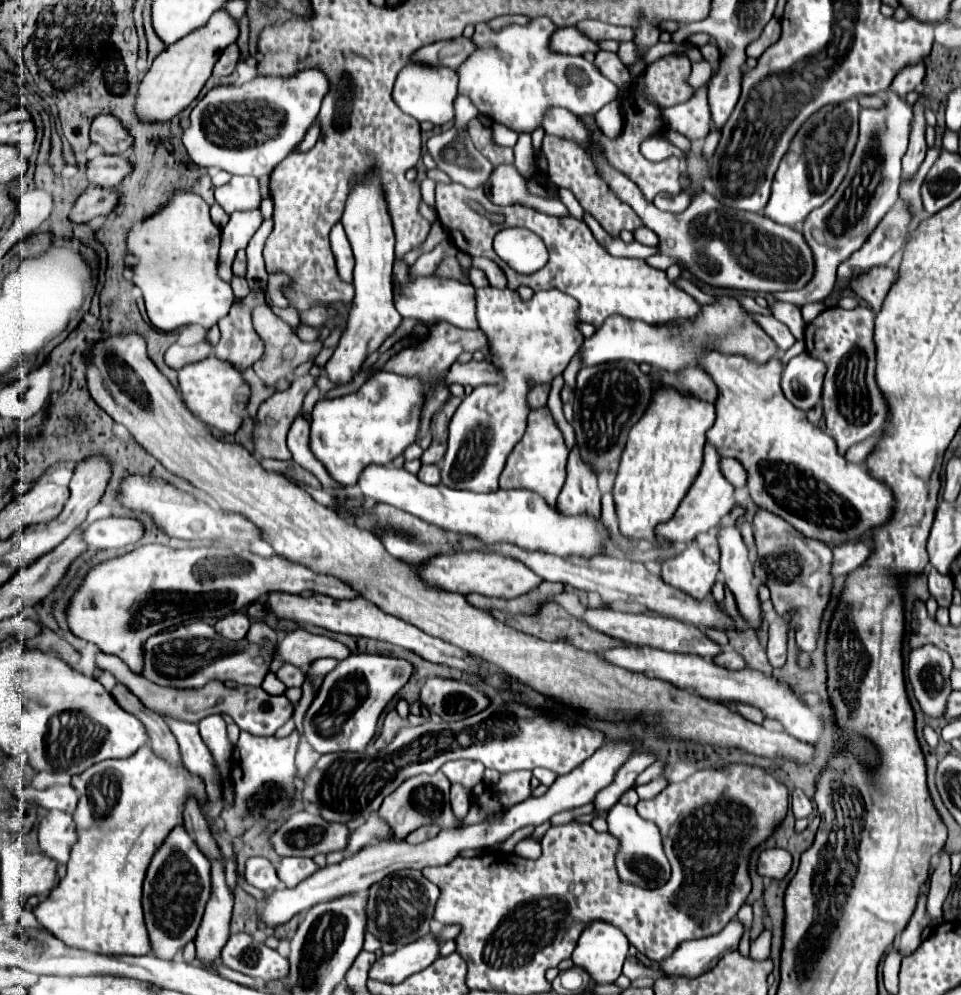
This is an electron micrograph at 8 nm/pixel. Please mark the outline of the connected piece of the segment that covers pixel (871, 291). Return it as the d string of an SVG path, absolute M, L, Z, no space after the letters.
M874 266L868 272L854 276L848 286L856 294L856 298L864 300L874 312L880 312L882 302L896 280L898 280L898 272L894 268Z

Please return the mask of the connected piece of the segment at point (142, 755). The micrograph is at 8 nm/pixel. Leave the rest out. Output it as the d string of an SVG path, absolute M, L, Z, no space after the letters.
M146 744L130 758L106 760L90 766L84 774L72 776L72 786L80 794L80 800L74 812L78 840L70 852L68 874L64 880L60 880L52 894L38 904L34 914L48 932L70 948L110 956L144 956L150 952L150 940L142 914L142 882L148 864L170 830L184 822L184 808L190 796L194 796L198 808L204 810L208 802L204 780L188 772L182 764L172 768Z

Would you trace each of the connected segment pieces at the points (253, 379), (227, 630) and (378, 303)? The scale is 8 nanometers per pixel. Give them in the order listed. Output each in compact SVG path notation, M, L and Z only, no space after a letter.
M246 368L246 370L244 370L244 378L250 382L250 388L252 388L252 396L250 396L250 404L248 404L248 414L250 414L252 420L256 420L256 412L258 412L260 404L274 394L274 388L268 388L268 386L254 374L252 368Z
M236 612L236 614L230 614L226 618L220 618L216 624L214 624L216 632L222 634L225 638L238 641L245 638L248 628L250 628L250 618L246 612Z
M375 176L366 177L354 183L342 220L346 234L350 234L350 244L354 250L354 288L356 296L350 308L348 324L340 336L340 342L326 362L324 372L328 380L336 386L348 384L354 374L362 368L364 360L376 352L382 342L400 326L402 316L392 304L392 264L394 264L394 230L388 204L384 198L380 181Z

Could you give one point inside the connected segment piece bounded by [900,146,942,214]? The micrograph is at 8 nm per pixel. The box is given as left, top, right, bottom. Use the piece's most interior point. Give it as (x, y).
(910, 190)

